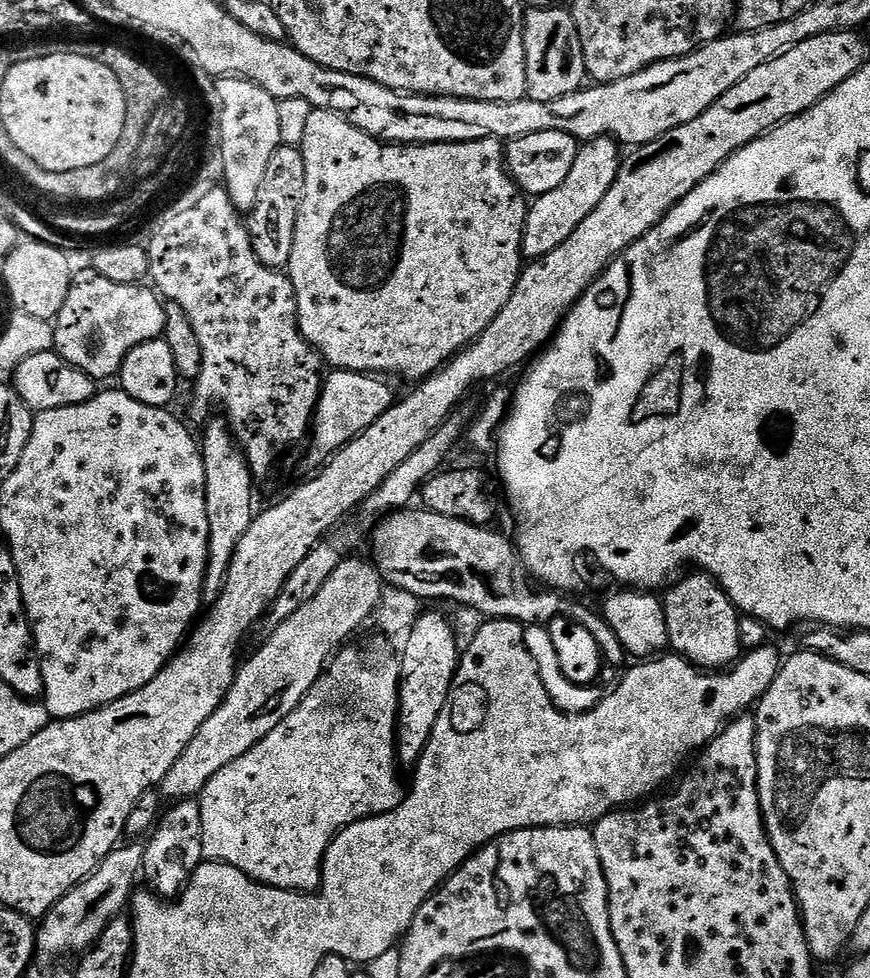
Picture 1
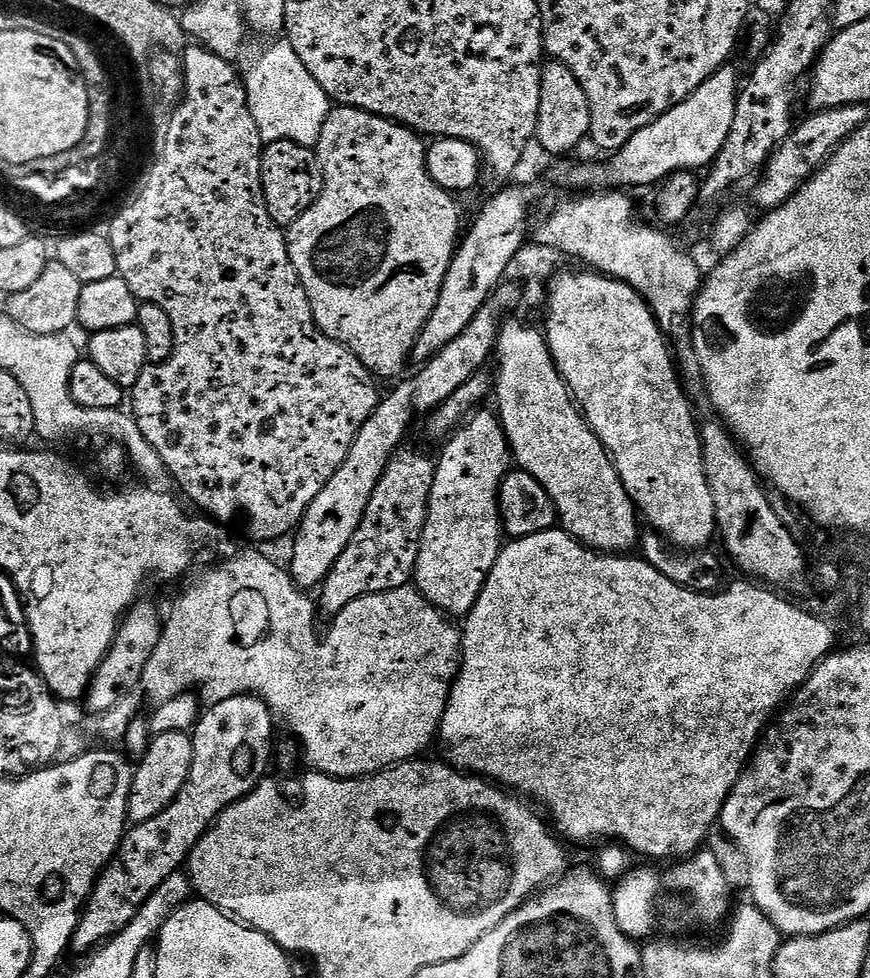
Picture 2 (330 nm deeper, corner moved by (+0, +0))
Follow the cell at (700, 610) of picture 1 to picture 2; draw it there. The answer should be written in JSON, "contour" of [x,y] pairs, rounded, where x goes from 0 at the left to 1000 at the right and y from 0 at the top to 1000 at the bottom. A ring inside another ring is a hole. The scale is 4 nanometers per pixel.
{"contour":[[[644,276],[638,279],[628,290],[628,315],[631,315],[630,324],[623,330],[623,338],[630,350],[630,357],[634,363],[634,368],[639,372],[644,385],[653,394],[653,400],[657,402],[659,409],[662,410],[676,435],[683,440],[683,444],[694,454],[694,459],[708,474],[710,485],[724,505],[724,509],[733,520],[734,527],[741,533],[745,532],[751,541],[757,544],[769,556],[783,562],[805,562],[824,547],[823,527],[821,526],[821,508],[816,505],[816,497],[811,493],[811,481],[807,476],[807,456],[805,455],[805,439],[802,429],[795,426],[797,414],[793,406],[786,399],[783,385],[779,383],[779,372],[768,361],[769,349],[760,339],[752,321],[740,308],[723,290],[717,290],[714,286],[705,286],[702,282],[693,281],[684,276],[670,276],[671,278],[648,278]]]}

